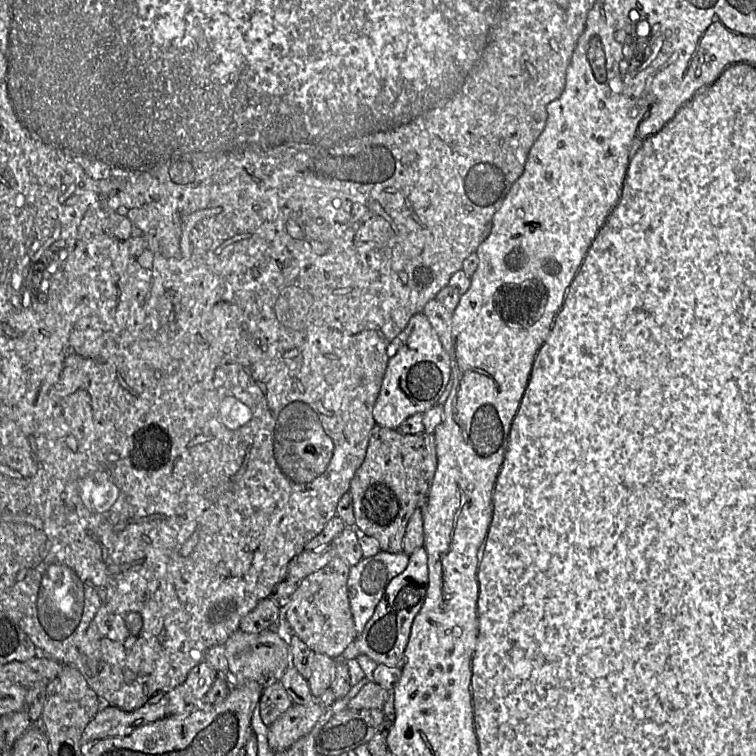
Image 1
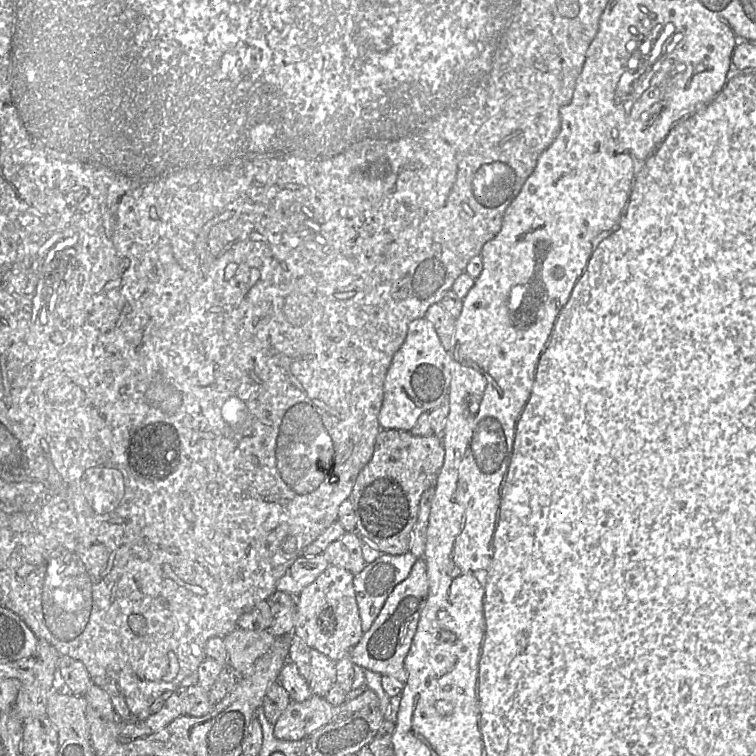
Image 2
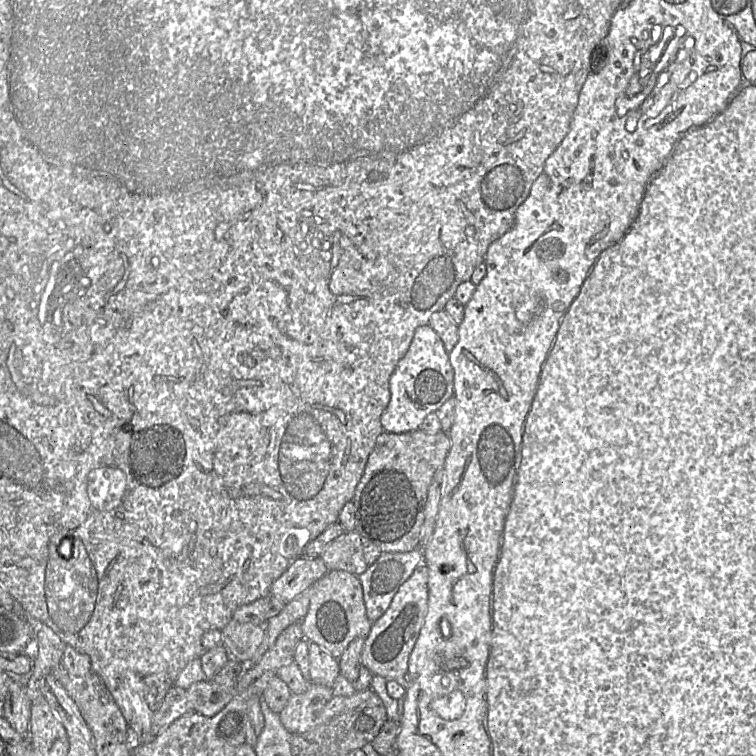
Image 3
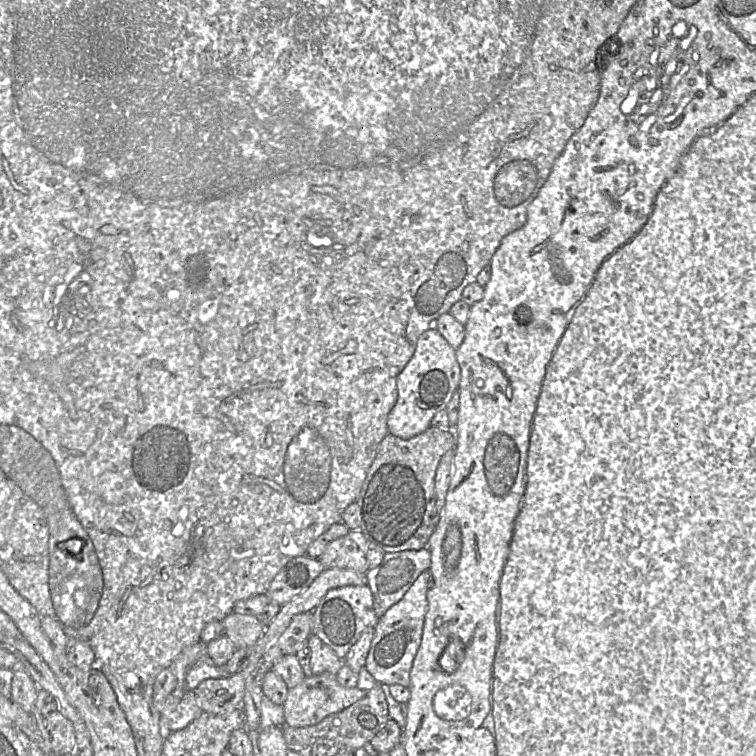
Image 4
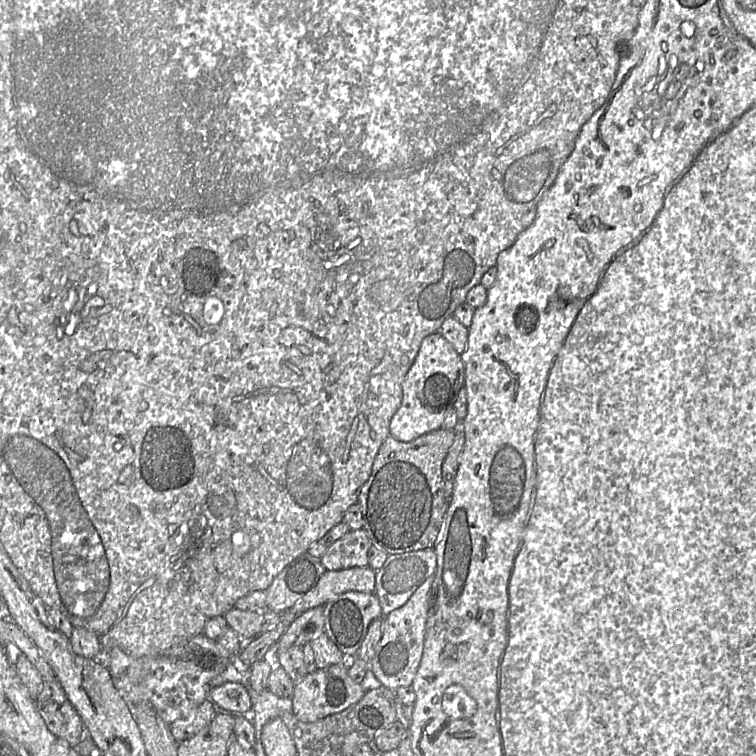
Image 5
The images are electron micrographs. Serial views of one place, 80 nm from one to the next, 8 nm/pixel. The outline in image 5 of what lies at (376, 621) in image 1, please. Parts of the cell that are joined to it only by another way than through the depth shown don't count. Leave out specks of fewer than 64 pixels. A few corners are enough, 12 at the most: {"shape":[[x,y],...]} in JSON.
{"shape":[[433,578],[383,617],[369,670],[411,686],[424,648]]}

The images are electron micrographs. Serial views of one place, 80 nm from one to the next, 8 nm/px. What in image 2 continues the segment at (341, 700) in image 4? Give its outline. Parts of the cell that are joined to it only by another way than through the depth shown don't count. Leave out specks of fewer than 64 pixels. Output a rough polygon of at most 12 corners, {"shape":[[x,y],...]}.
{"shape":[[370,688],[340,705],[313,694],[274,724],[280,740],[308,737],[338,715],[379,706]]}

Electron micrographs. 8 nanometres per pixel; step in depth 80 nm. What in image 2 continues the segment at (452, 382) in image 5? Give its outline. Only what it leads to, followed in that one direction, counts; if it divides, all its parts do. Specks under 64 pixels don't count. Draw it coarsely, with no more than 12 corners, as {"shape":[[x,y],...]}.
{"shape":[[413,320],[385,376],[381,428],[448,400],[450,355]]}

